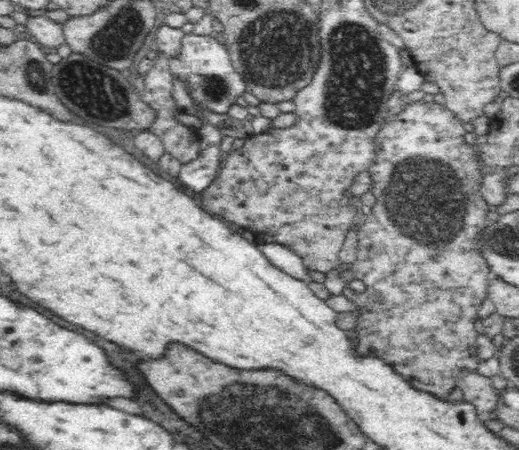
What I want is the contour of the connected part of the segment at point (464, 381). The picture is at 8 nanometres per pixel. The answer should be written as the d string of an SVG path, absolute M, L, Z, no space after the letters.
M475 371L459 373L456 386L462 391L464 401L476 409L477 415L486 419L489 413L497 411L499 391L493 386L491 379Z

